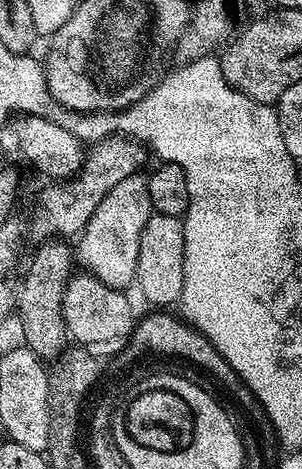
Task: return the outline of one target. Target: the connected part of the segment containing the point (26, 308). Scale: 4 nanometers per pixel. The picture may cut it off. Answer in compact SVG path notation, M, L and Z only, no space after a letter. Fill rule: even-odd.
M43 239L38 245L39 250L32 255L23 282L19 281L17 285L17 315L19 311L19 325L23 328L22 344L32 349L38 357L55 359L69 345L69 334L63 314L63 296L67 290L67 282L73 276L73 249L63 239Z

